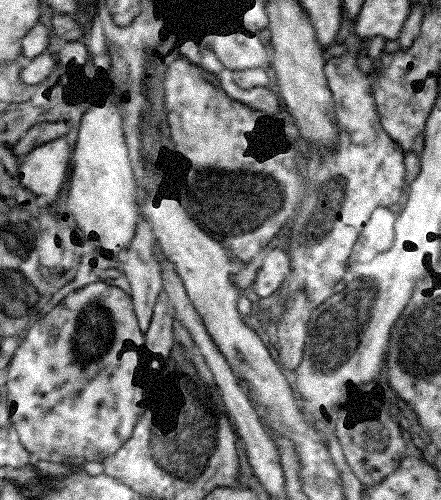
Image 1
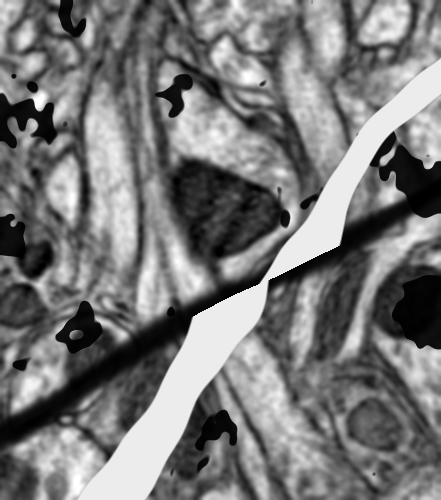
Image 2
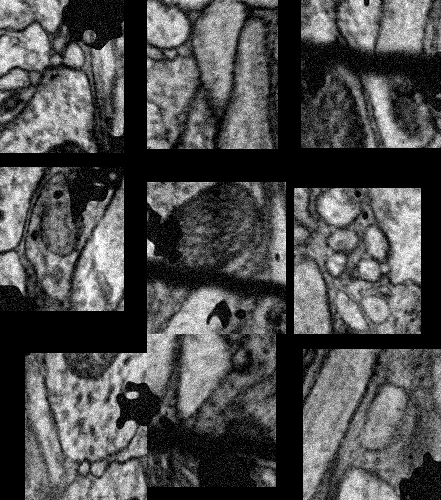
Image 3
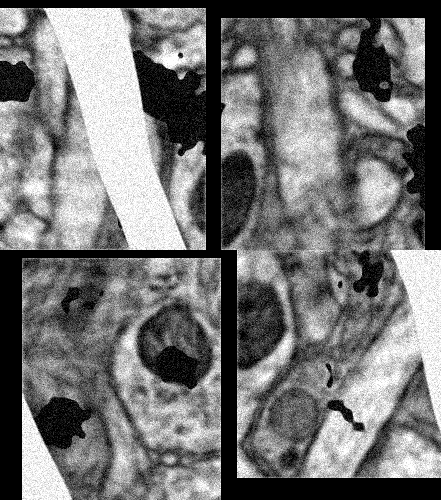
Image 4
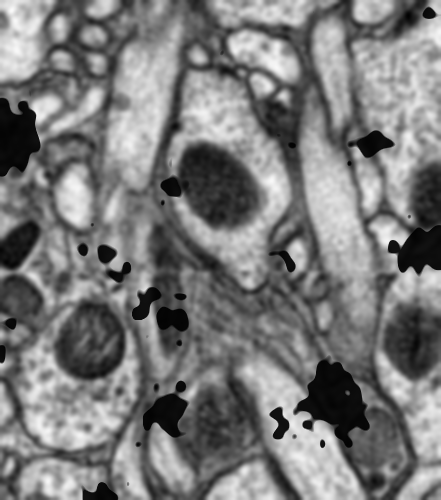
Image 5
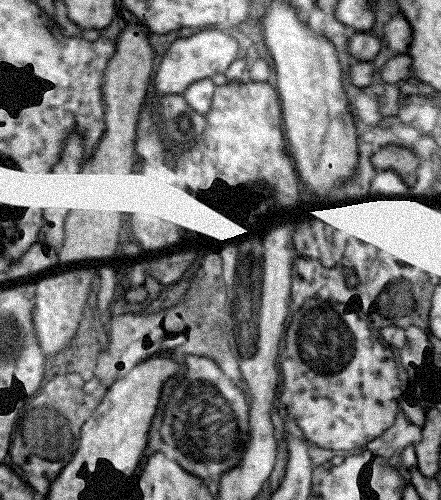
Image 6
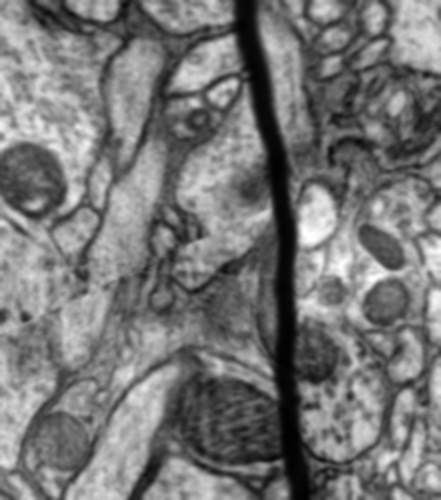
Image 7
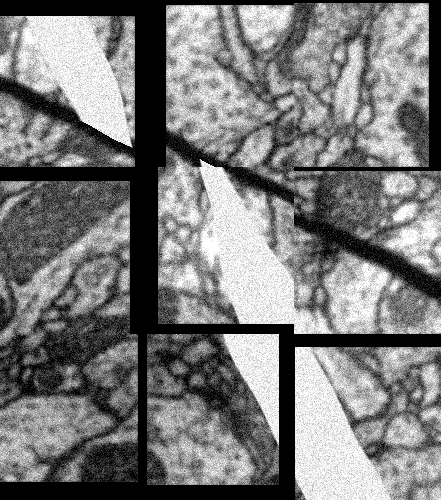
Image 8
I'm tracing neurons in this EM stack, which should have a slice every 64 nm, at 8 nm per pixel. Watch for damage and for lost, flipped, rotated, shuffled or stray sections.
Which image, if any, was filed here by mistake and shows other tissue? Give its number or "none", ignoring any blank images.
8

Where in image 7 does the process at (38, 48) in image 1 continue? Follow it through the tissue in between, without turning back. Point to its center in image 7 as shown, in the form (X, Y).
(373, 14)

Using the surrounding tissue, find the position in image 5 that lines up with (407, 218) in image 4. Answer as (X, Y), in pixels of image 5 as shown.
(45, 224)

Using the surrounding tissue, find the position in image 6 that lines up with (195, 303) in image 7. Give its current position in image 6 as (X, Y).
(171, 300)

